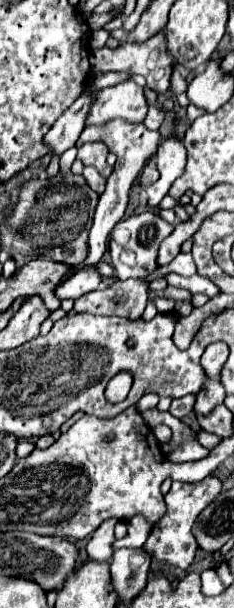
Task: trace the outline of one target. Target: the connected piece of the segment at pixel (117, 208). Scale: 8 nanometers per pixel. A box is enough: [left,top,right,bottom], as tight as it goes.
[76,119,162,269]

